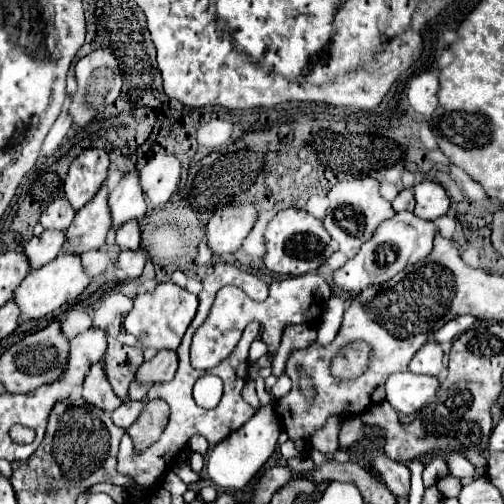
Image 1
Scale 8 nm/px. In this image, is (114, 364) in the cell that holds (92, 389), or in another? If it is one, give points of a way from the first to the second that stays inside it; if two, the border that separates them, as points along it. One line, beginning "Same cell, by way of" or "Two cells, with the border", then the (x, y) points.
Two cells, with the border (102, 361), (105, 375), (115, 395), (125, 399)

